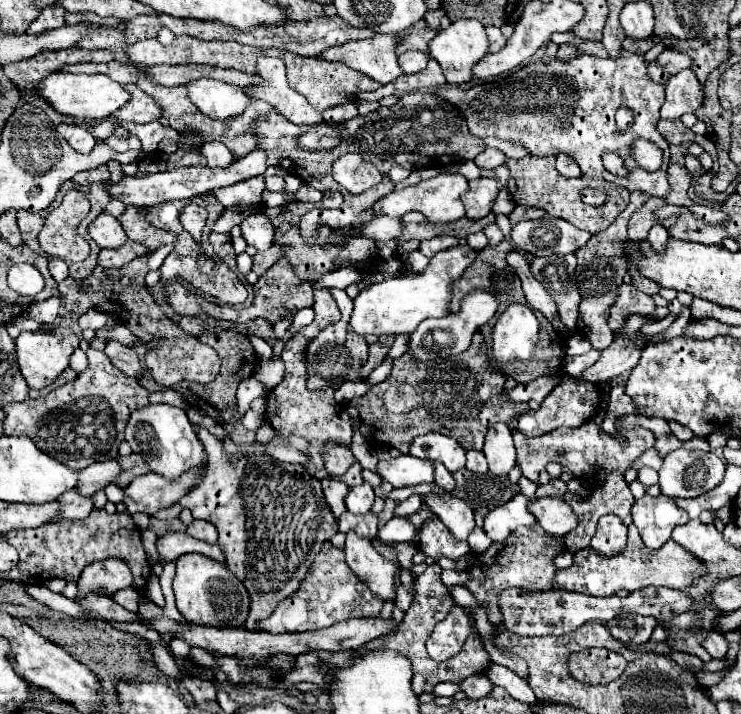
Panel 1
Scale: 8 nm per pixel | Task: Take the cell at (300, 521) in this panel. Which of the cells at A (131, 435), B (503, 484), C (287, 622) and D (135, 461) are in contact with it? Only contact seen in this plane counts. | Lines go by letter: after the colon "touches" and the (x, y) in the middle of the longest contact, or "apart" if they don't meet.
A: touches (202, 443)
B: apart
C: touches (298, 587)
D: apart

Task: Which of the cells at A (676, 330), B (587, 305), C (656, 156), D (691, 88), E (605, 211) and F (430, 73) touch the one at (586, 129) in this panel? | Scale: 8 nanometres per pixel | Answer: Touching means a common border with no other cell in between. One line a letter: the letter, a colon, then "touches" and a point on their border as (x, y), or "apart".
A: apart
B: touches (641, 192)
C: touches (636, 161)
D: touches (663, 100)
E: touches (609, 181)
F: touches (438, 85)

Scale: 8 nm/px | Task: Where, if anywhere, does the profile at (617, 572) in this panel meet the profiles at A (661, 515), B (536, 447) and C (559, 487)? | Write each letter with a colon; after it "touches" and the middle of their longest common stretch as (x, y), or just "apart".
A: touches (642, 539)
B: touches (581, 548)
C: apart

